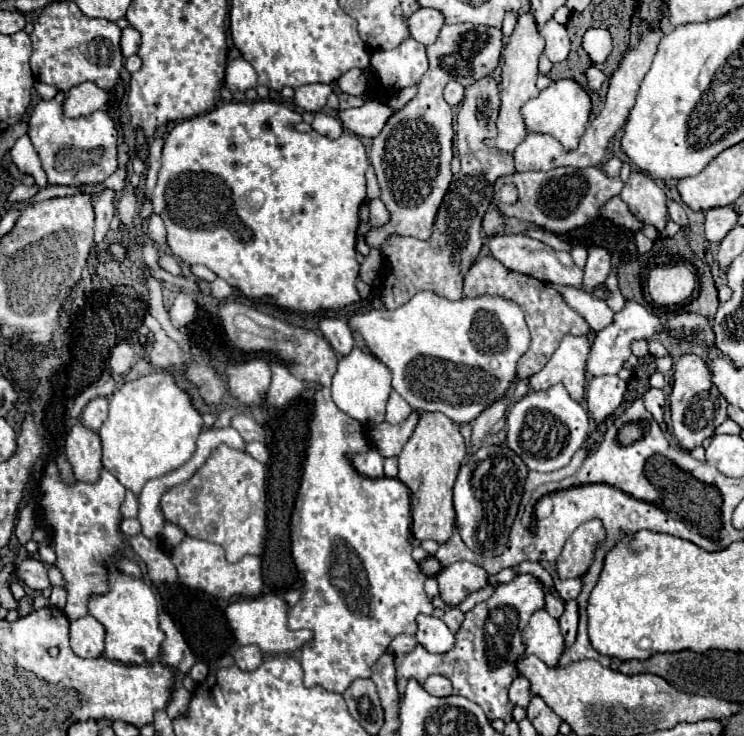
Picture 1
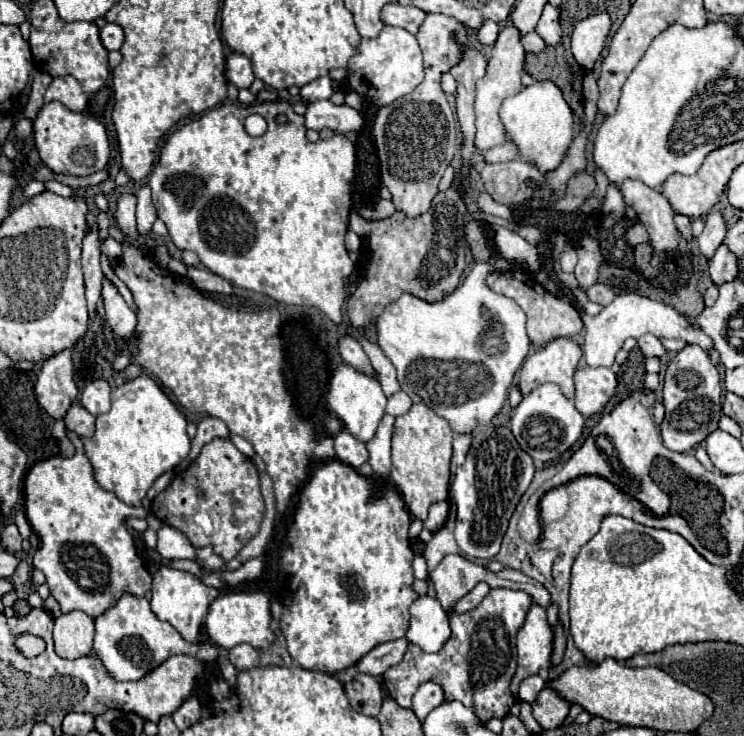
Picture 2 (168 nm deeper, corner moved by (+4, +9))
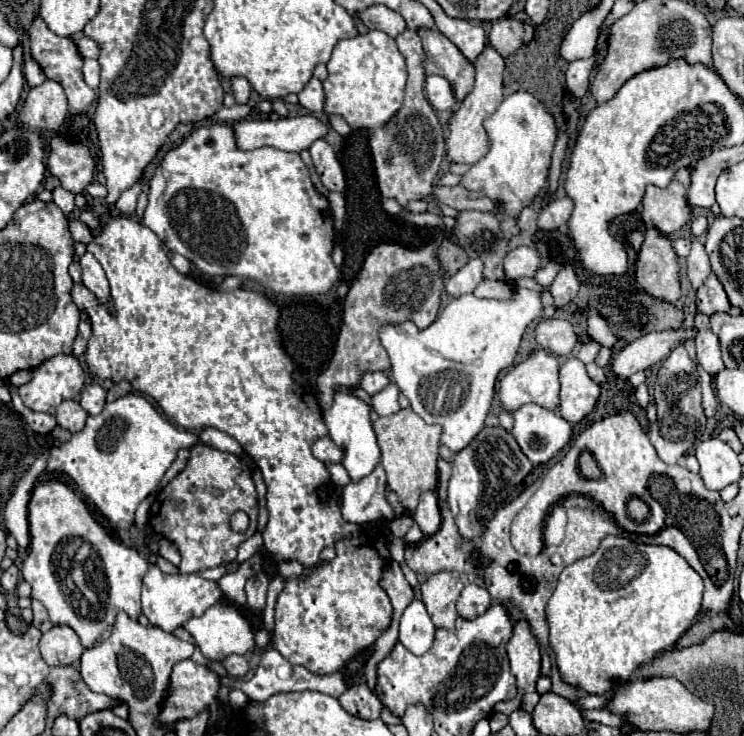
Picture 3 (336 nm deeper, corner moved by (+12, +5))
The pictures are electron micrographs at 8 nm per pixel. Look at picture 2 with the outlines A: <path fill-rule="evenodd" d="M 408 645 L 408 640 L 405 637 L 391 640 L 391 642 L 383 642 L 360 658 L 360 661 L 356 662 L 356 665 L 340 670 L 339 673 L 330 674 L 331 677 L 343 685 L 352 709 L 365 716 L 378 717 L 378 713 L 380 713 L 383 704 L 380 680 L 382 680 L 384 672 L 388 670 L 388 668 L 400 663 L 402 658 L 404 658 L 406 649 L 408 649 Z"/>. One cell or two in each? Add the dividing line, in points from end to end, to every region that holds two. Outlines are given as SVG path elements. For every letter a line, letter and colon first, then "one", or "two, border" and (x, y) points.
A: two, border (379, 680), (367, 673), (358, 673), (343, 685)

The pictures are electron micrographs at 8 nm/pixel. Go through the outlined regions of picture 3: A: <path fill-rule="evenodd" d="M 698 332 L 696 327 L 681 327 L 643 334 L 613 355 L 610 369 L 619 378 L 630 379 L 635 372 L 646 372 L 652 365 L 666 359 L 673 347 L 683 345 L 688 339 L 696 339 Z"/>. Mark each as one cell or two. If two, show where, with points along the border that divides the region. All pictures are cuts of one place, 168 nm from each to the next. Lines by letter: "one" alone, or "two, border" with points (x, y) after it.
A: one

